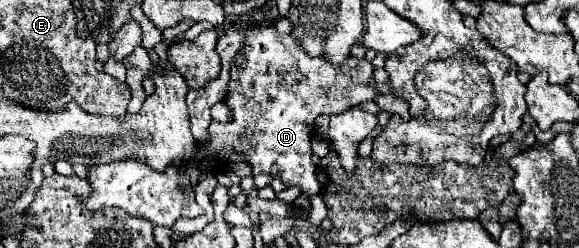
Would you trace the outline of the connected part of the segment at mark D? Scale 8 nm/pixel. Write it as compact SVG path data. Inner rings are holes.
M272 25L268 27L254 27L244 31L244 45L232 61L230 69L230 83L226 105L234 111L232 123L210 123L208 127L208 143L200 145L198 155L208 155L206 159L194 159L186 165L188 179L198 183L198 177L204 169L218 171L222 165L228 163L232 153L244 155L244 159L252 167L252 175L266 173L270 177L278 177L286 187L298 187L306 195L316 195L320 191L320 183L316 181L316 165L312 163L312 149L310 139L314 131L314 121L318 115L336 115L346 111L358 103L372 101L376 97L376 87L372 79L372 63L366 59L348 57L344 63L328 63L320 57L310 57L292 35L278 33Z

